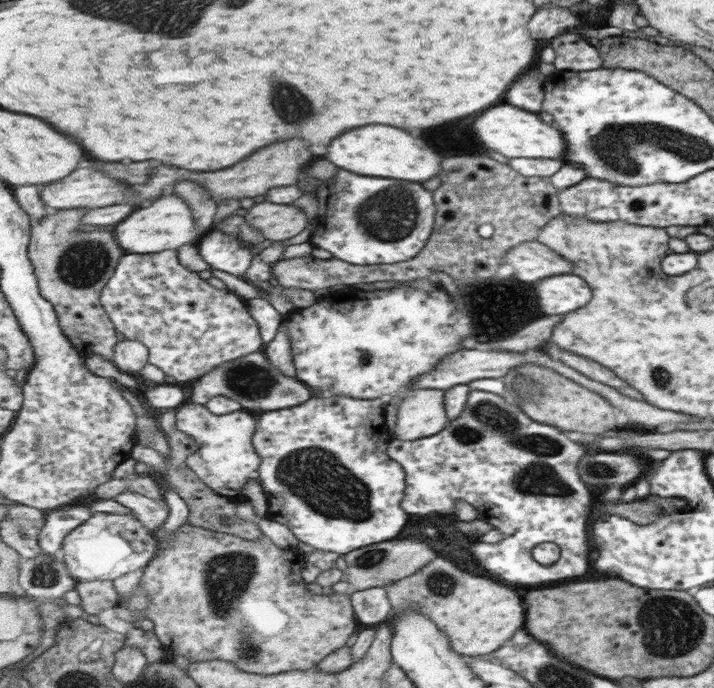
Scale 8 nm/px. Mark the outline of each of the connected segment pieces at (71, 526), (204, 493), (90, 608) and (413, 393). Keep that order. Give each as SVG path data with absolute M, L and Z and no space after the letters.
M72 505L72 508L62 507L51 511L40 535L43 550L54 556L61 556L67 536L93 516L94 510L88 505Z
M170 409L166 411L159 419L161 428L166 430L166 434L170 436L170 442L174 446L174 460L172 460L172 468L167 472L170 485L176 488L177 492L182 495L182 498L188 502L193 516L189 522L193 525L202 525L204 528L214 529L218 532L230 533L242 538L257 541L264 536L264 532L260 529L258 523L254 521L244 520L239 515L239 505L233 502L227 496L216 492L202 477L188 464L188 459L191 456L188 452L188 444L192 444L195 438L190 438L190 435L184 434L178 426L178 410Z
M115 580L80 582L77 591L86 614L98 616L105 610L120 607L120 594Z
M412 389L404 394L394 432L400 440L437 435L449 423L444 406L446 391Z

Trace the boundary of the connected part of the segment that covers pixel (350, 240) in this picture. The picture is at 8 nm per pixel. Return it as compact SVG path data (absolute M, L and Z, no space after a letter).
M338 169L334 180L318 180L306 177L306 182L298 182L297 187L303 194L312 194L320 200L320 213L316 219L315 229L308 242L317 248L326 250L336 258L350 262L353 265L392 265L394 262L404 263L413 259L426 248L428 236L433 234L436 204L432 192L426 190L418 182L408 180L392 180L392 178L374 178L372 176L359 176L357 173Z

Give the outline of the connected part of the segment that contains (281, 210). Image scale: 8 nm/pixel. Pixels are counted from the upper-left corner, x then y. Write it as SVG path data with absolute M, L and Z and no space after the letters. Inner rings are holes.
M258 200L247 210L246 219L261 230L266 243L270 240L288 240L306 228L306 214L292 203L274 204L268 200Z

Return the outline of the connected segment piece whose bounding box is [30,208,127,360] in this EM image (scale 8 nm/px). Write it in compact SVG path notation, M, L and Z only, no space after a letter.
M66 209L64 214L48 215L42 222L34 223L30 252L41 280L43 295L55 304L71 340L75 344L77 340L86 344L81 346L84 348L80 350L83 354L88 354L90 342L108 340L108 350L104 350L104 356L113 360L117 356L116 344L121 335L106 310L103 293L127 252L112 231L88 227L84 223L84 216L89 210Z

